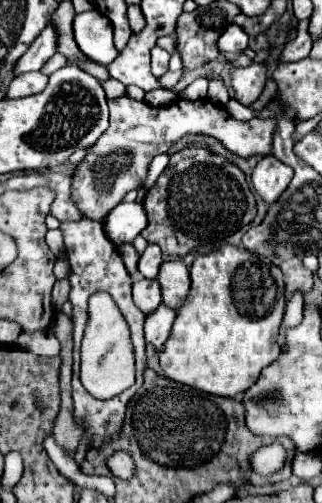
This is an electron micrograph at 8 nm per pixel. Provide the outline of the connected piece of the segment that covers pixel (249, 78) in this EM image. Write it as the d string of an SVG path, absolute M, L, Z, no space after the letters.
M252 62L246 68L232 68L230 70L230 88L234 88L236 100L244 106L250 106L258 100L266 84L266 64Z

